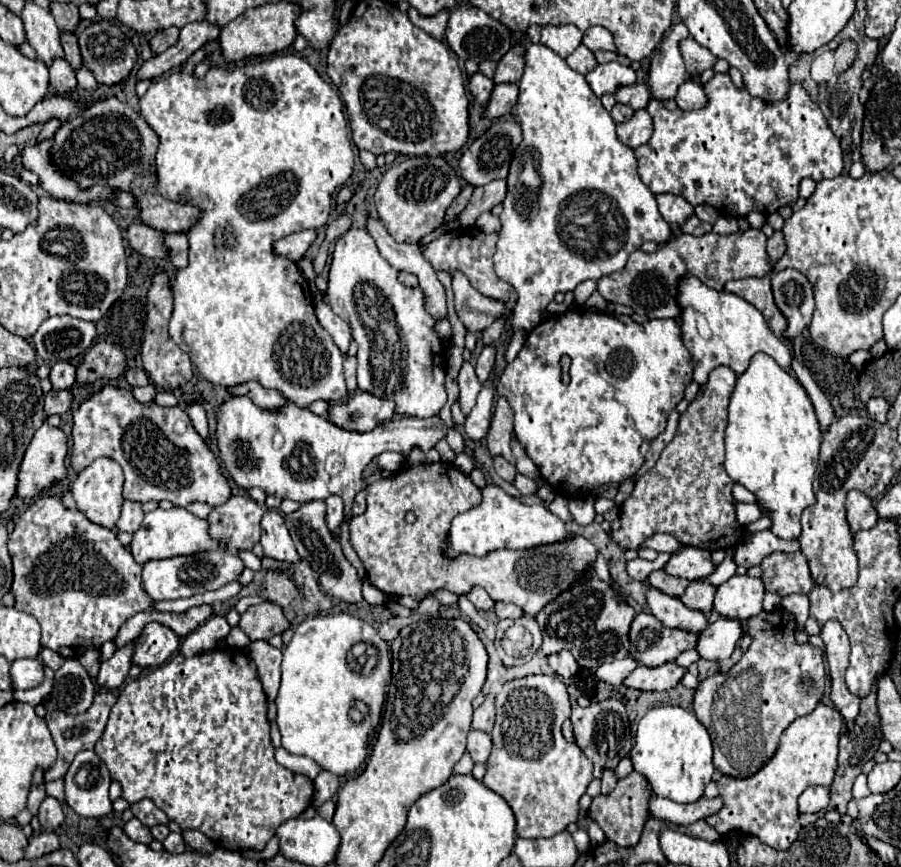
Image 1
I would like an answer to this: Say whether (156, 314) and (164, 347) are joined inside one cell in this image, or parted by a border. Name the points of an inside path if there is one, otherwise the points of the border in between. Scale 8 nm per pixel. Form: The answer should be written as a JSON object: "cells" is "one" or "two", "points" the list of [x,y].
{"cells":"one","points":[[158,331]]}

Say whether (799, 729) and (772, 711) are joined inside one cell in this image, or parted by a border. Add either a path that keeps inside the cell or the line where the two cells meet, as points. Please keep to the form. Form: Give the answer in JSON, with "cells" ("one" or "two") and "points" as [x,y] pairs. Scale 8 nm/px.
{"cells":"two","points":[[724,775],[730,775],[737,779],[746,779],[755,775],[777,752],[783,731],[795,719],[812,713],[821,702]]}

